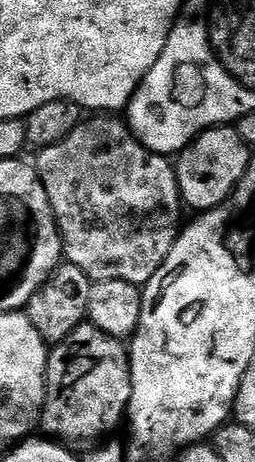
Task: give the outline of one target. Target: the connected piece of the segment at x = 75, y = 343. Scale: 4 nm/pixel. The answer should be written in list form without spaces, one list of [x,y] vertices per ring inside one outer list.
[[[90,322],[82,323],[74,334],[70,334],[70,338],[49,351],[44,411],[40,414],[39,427],[44,427],[53,441],[68,446],[103,441],[107,432],[114,431],[119,424],[121,427],[131,393],[129,349]]]

